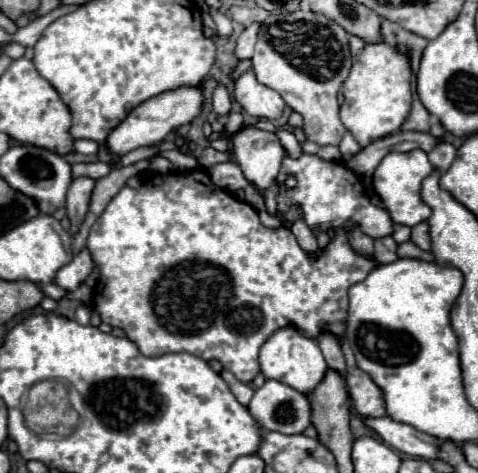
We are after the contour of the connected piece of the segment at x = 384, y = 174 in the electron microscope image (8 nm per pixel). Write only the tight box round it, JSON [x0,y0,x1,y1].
[373,149,435,227]

